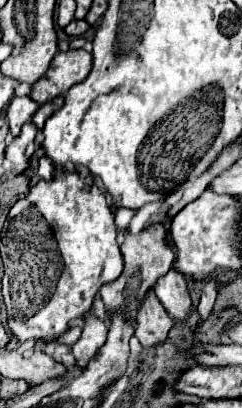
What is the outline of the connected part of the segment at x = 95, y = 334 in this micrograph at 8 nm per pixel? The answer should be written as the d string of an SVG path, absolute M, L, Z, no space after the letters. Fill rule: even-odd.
M89 314L85 318L81 338L73 344L73 356L77 360L77 366L85 368L85 364L89 364L89 360L93 360L93 356L97 356L97 352L101 350L101 344L105 344L105 340L107 340L107 326L103 324L103 320Z

